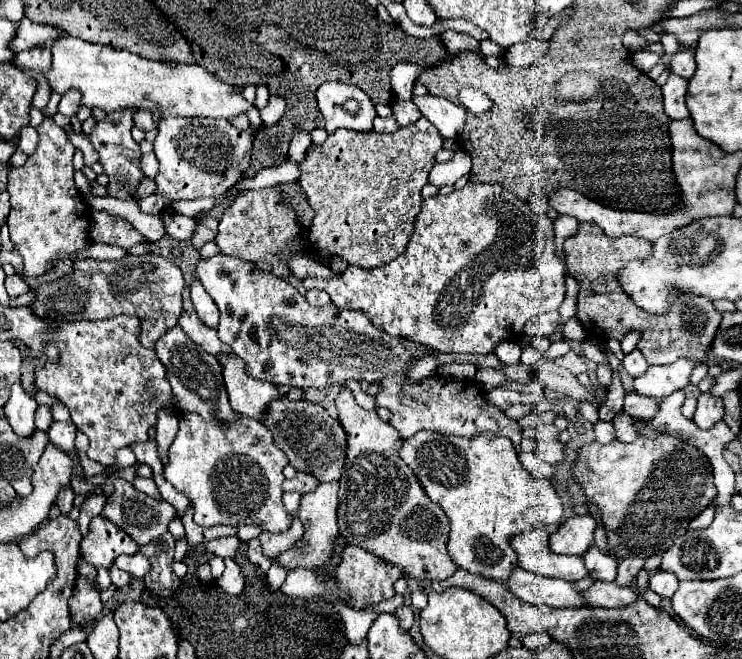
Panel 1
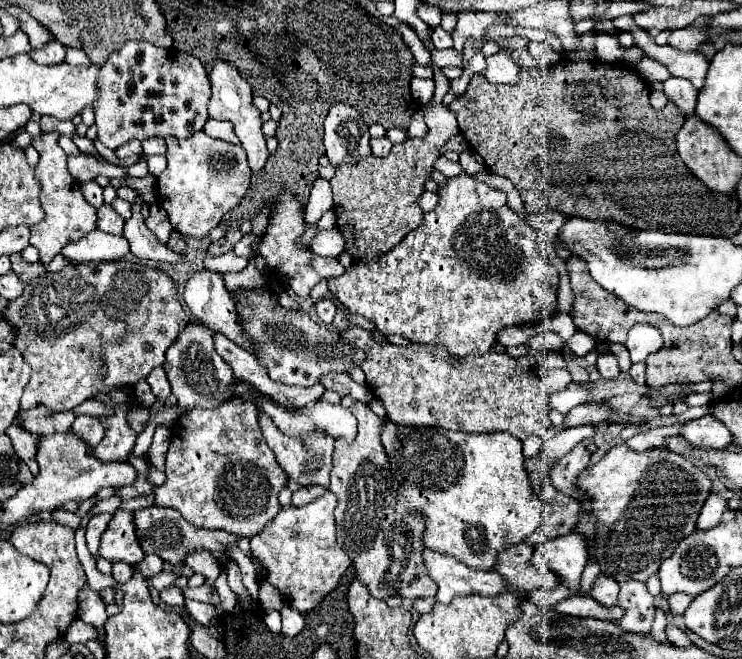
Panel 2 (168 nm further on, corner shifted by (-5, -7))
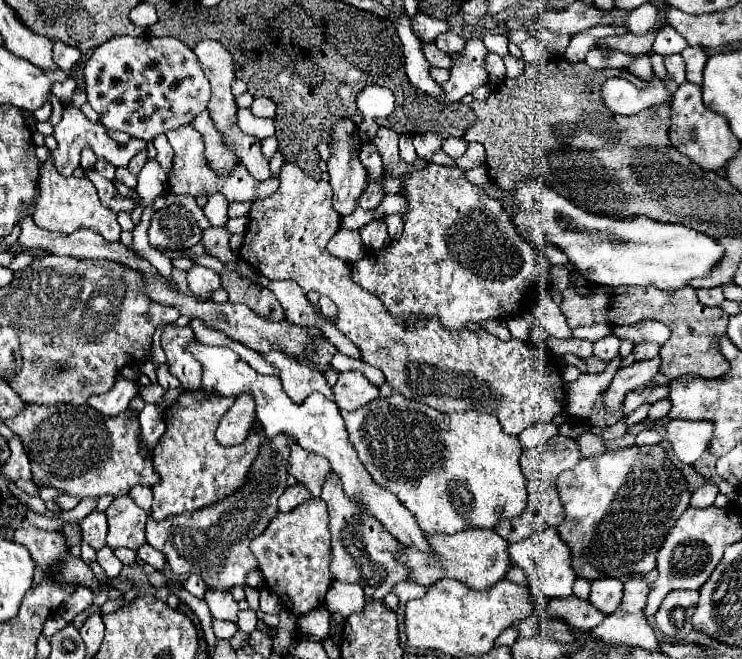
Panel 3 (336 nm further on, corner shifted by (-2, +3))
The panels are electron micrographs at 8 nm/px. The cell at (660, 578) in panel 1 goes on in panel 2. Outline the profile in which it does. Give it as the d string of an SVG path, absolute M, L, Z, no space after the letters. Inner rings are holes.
M678 592L678 594L670 596L670 598L668 598L670 614L672 614L672 616L682 616L690 602L692 602L692 596L688 596L688 594L680 594L680 592Z

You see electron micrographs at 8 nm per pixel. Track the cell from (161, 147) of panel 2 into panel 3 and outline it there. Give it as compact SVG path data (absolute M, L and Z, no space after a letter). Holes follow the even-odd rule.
M159 134L159 136L155 136L153 138L153 146L155 146L155 150L157 150L157 162L163 166L163 170L167 172L169 168L171 168L171 164L173 164L173 148L171 148L171 144L167 142L167 136L165 134Z

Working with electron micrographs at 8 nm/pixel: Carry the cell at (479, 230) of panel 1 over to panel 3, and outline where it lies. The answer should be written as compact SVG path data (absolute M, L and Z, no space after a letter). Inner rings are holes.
M429 164L425 170L419 170L419 172L413 172L407 176L407 188L403 190L403 194L407 196L407 202L409 202L409 212L403 214L403 222L405 222L405 228L403 228L403 236L397 240L397 242L391 242L387 248L383 250L369 250L361 260L357 260L355 264L349 266L349 272L351 272L351 280L355 284L359 284L361 288L365 288L367 292L375 294L383 306L389 310L389 314L397 316L397 318L403 318L405 324L415 324L419 318L433 318L437 316L443 324L445 330L449 332L459 332L459 330L467 330L467 324L473 322L473 324L481 324L489 318L497 318L497 320L507 320L519 312L529 312L535 308L535 304L539 302L541 294L545 292L547 288L547 276L549 276L549 268L551 268L551 262L547 260L547 256L539 250L539 248L533 248L529 246L515 230L513 226L513 220L511 216L505 212L505 208L501 204L497 204L497 200L489 198L477 184L469 182L467 176L465 176L465 170L463 168L457 168L457 166L437 166L437 164Z

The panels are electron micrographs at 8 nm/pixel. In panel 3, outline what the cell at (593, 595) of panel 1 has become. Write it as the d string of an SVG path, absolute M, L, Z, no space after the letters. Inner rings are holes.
M571 594L567 598L551 598L545 616L565 618L565 622L575 630L591 630L601 624L607 614L599 612L589 600L581 600Z

